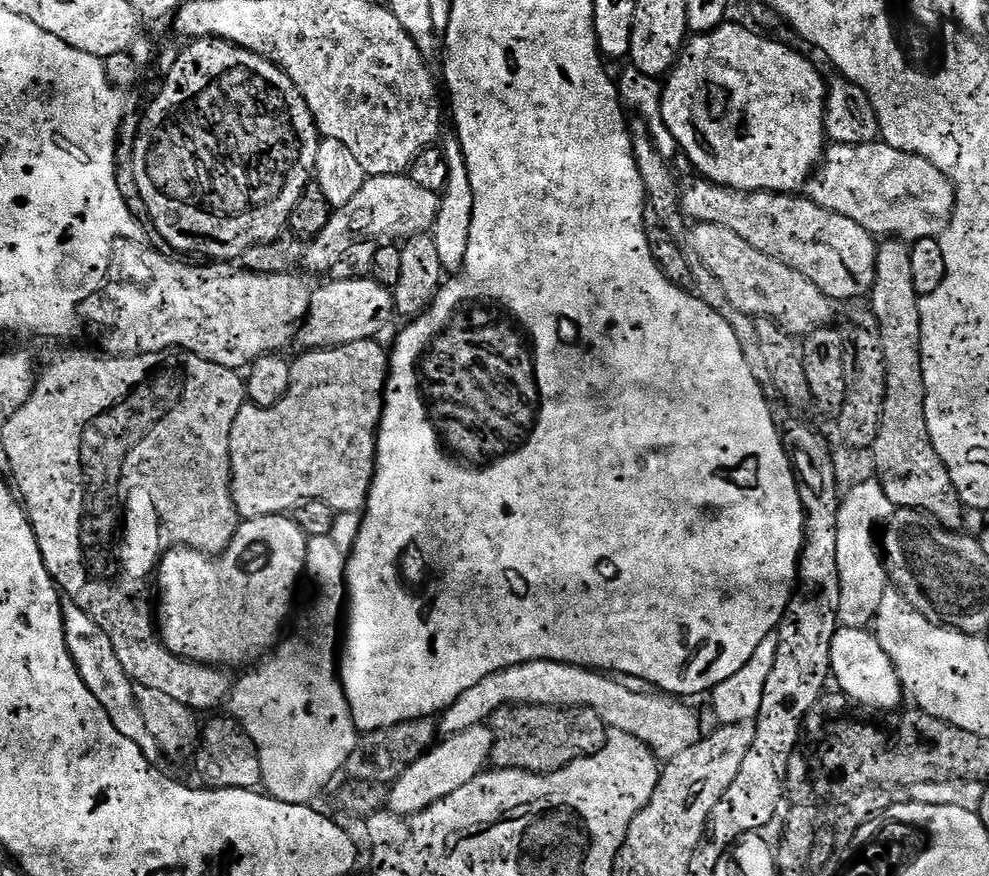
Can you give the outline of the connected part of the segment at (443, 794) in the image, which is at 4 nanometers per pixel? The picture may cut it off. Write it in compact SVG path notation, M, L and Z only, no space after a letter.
M479 724L470 730L453 732L437 743L406 774L402 774L388 788L387 811L396 812L400 816L413 816L442 798L450 798L454 790L466 786L474 777L489 767L492 758L492 747L496 736L491 727Z

